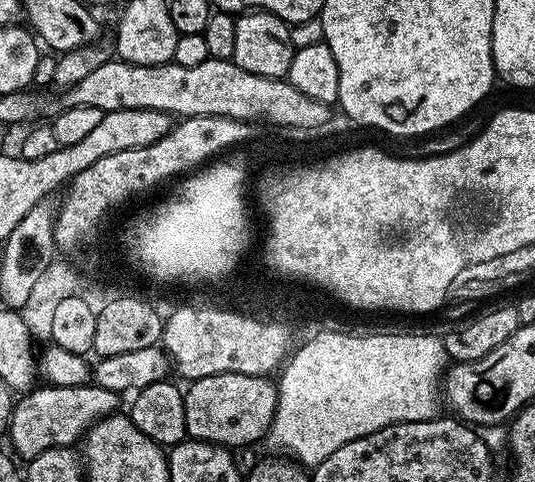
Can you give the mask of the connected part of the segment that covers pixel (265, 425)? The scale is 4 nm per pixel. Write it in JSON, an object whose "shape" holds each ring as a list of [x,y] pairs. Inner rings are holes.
{"shape":[[[211,374],[192,381],[184,389],[187,410],[187,433],[192,439],[224,444],[237,450],[240,444],[253,446],[256,440],[264,441],[273,425],[277,409],[277,384],[269,376],[251,374]]]}

